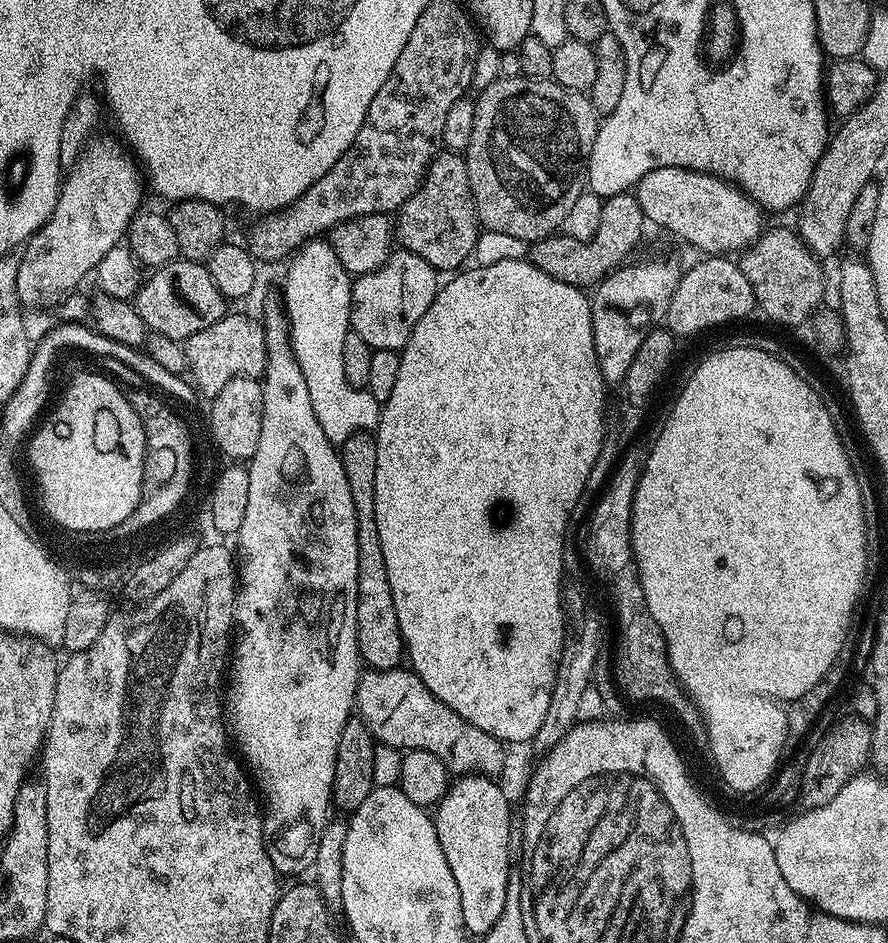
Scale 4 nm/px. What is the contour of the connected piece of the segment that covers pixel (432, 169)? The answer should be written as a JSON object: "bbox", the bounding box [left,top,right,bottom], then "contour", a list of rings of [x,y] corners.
{"bbox":[395,151,482,274],"contour":[[[441,151],[432,160],[415,194],[395,213],[395,239],[403,251],[418,254],[437,273],[452,274],[469,263],[468,255],[475,250],[480,235],[482,229],[476,218],[476,203],[463,155]]]}

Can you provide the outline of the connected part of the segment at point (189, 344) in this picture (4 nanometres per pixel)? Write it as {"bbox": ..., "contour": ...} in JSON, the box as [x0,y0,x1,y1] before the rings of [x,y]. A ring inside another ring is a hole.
{"bbox":[183,312,266,401],"contour":[[[236,312],[226,314],[214,326],[198,330],[189,340],[183,341],[187,371],[194,381],[195,389],[205,401],[212,401],[222,386],[239,376],[263,377],[266,370],[266,338],[264,325],[252,316]],[[192,374],[192,375],[191,375]]]}

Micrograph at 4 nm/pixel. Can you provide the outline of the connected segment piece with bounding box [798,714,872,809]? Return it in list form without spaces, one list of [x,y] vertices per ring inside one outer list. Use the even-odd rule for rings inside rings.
[[[849,715],[849,720],[840,720],[820,741],[804,766],[804,781],[798,784],[800,800],[805,809],[826,806],[834,798],[838,798],[838,790],[850,782],[850,778],[865,771],[872,755],[872,725],[861,720],[859,716]]]

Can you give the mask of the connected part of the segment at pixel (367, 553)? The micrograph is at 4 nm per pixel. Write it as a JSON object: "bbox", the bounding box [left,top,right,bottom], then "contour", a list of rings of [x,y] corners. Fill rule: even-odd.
{"bbox":[339,432,406,673],"contour":[[[358,432],[339,449],[340,461],[350,484],[358,522],[358,622],[356,645],[360,659],[369,669],[379,673],[401,667],[406,656],[402,630],[398,626],[398,610],[394,610],[394,594],[390,590],[390,574],[386,574],[386,558],[382,558],[382,538],[378,538],[378,522],[374,510],[374,474],[378,470],[378,450],[372,432]]]}

